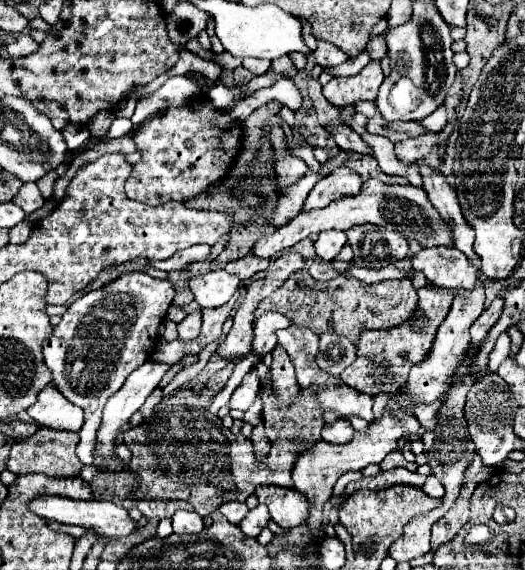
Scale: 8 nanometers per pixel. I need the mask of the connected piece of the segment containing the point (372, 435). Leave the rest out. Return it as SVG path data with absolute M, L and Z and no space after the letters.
M396 408L394 412L384 410L382 418L378 422L372 422L368 432L356 432L352 442L340 446L340 444L330 444L330 442L320 440L306 452L300 452L298 462L294 462L294 468L292 468L292 482L294 482L296 490L306 494L310 500L314 500L314 506L308 516L308 528L312 532L320 530L322 504L332 496L332 486L336 484L336 480L342 474L346 474L348 470L362 470L368 464L380 464L384 460L384 456L396 448L398 440L404 434L415 434L420 427L418 420L410 412L404 412L402 408Z

